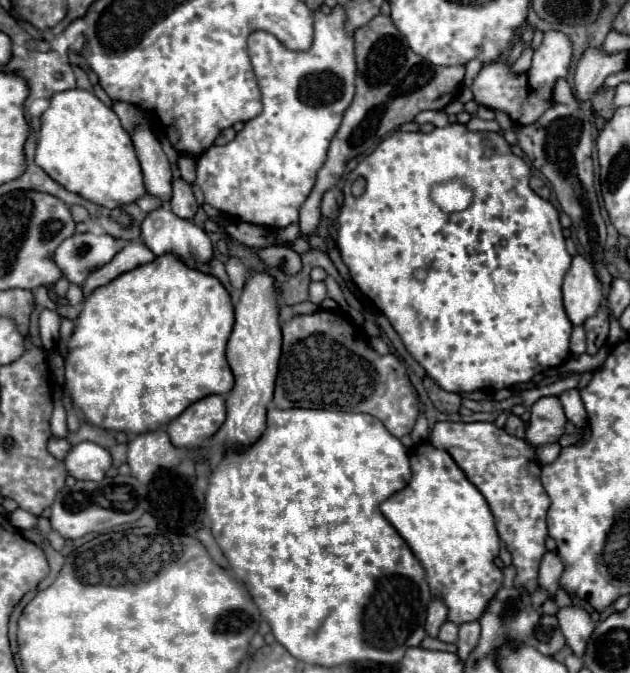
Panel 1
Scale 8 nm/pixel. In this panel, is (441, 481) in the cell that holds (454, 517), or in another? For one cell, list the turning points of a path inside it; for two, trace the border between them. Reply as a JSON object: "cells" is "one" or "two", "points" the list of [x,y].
{"cells":"one","points":[[445,517]]}

